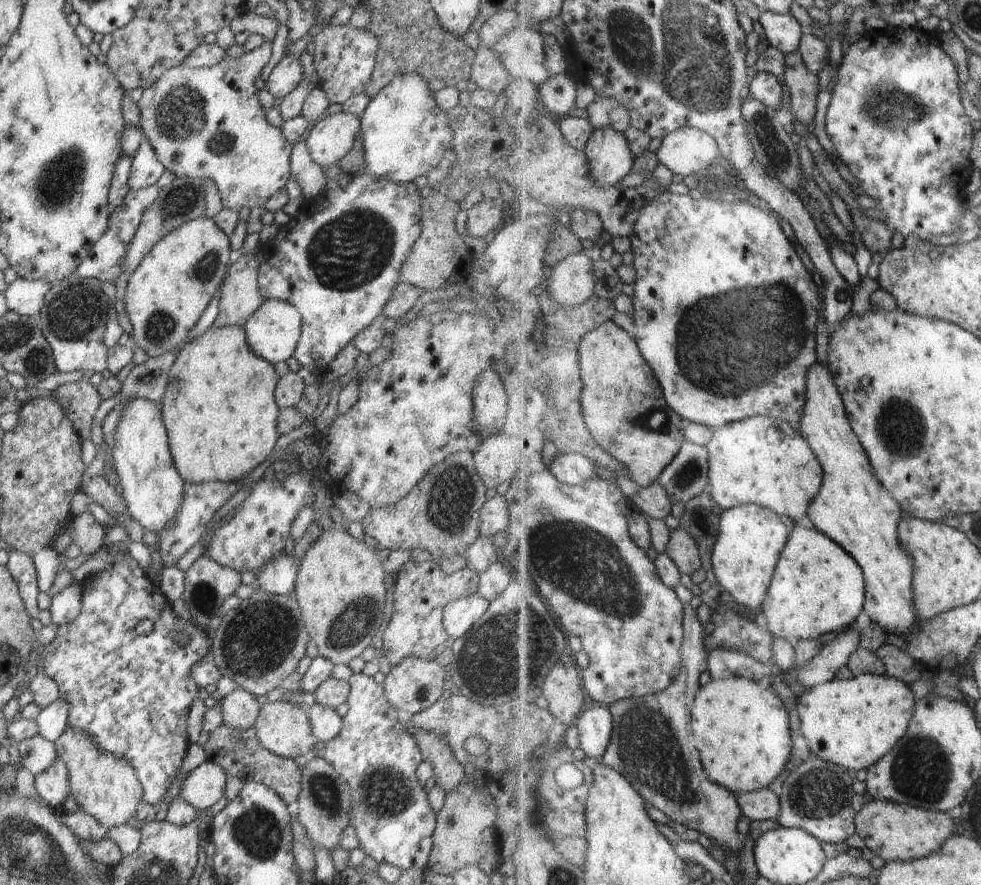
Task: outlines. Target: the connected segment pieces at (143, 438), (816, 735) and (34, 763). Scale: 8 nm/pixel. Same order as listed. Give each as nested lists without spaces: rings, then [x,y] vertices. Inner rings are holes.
[[[140,398],[128,400],[118,422],[114,442],[113,465],[124,489],[121,496],[129,516],[145,531],[152,530],[157,536],[168,528],[170,522],[174,522],[184,500],[184,480],[170,454],[159,404]]]
[[[869,673],[852,680],[834,680],[806,691],[798,698],[799,715],[801,718],[801,734],[810,742],[810,752],[818,754],[825,761],[842,764],[854,772],[869,770],[878,764],[886,754],[894,750],[894,746],[908,734],[910,724],[916,714],[918,699],[905,680],[889,675],[880,676]]]
[[[39,735],[18,742],[18,750],[20,750],[19,765],[28,770],[33,777],[48,770],[57,758],[54,745]]]

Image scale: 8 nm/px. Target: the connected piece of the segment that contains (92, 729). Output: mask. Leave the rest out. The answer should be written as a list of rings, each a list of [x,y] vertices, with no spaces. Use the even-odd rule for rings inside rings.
[[[128,550],[120,562],[108,570],[88,575],[82,582],[82,610],[76,620],[57,628],[52,644],[40,648],[41,670],[52,678],[60,690],[59,698],[68,704],[68,722],[72,730],[88,734],[94,744],[128,760],[136,770],[143,789],[143,802],[157,807],[168,792],[189,749],[187,722],[192,702],[199,698],[199,687],[190,676],[192,666],[209,657],[210,641],[194,622],[180,618],[161,590],[140,568]],[[144,619],[154,624],[148,635],[136,632],[136,625]],[[175,633],[188,638],[186,645],[173,640]]]

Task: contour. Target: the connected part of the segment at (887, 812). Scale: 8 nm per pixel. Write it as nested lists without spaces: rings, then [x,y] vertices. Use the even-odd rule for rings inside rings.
[[[874,799],[857,814],[857,832],[867,847],[886,862],[909,862],[933,856],[943,850],[942,846],[956,832],[956,820],[944,812]]]

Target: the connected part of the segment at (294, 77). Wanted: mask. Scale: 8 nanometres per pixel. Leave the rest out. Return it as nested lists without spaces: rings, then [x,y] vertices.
[[[291,54],[285,55],[278,64],[275,64],[274,70],[265,83],[274,99],[284,98],[290,94],[304,76],[299,59]]]

